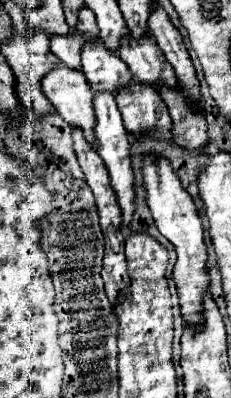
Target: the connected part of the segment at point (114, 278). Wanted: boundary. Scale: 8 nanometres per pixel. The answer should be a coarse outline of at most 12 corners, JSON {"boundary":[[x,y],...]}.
{"boundary":[[105,250],[101,276],[105,292],[115,296],[127,284],[123,252]]}

